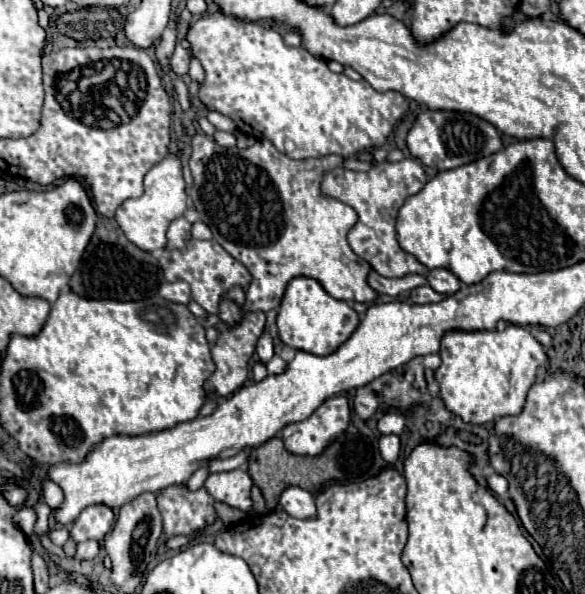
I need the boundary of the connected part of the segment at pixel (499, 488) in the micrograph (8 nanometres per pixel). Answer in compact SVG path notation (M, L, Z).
M491 473L491 475L487 475L485 479L487 479L489 489L491 489L495 495L503 495L503 493L507 493L507 479L503 479L503 475L495 475L495 473Z

